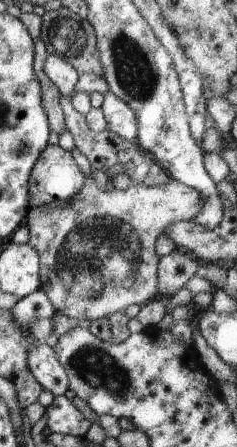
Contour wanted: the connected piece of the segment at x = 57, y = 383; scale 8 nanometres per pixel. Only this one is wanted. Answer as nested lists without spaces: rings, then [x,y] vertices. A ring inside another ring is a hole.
[[[37,340],[28,347],[27,361],[32,375],[45,391],[54,396],[64,396],[69,389],[69,379],[53,347]]]

